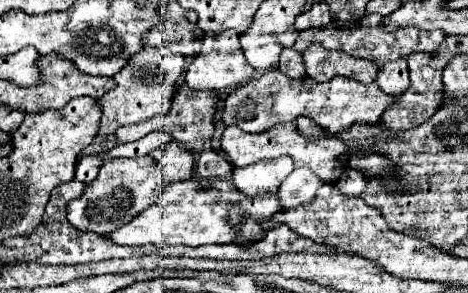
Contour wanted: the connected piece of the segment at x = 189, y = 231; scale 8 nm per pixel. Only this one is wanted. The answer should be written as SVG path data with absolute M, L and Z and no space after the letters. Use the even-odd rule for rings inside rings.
M190 179L170 185L164 193L158 205L150 205L146 211L142 211L138 217L134 217L130 223L118 227L118 231L112 231L106 235L116 245L188 245L188 247L200 247L208 243L232 243L238 235L250 239L262 235L262 219L272 217L276 211L280 211L280 203L276 195L266 197L246 197L242 195L232 181L228 179ZM232 205L240 205L242 211L248 215L246 221L240 225L240 229L234 229L228 225L228 209Z

